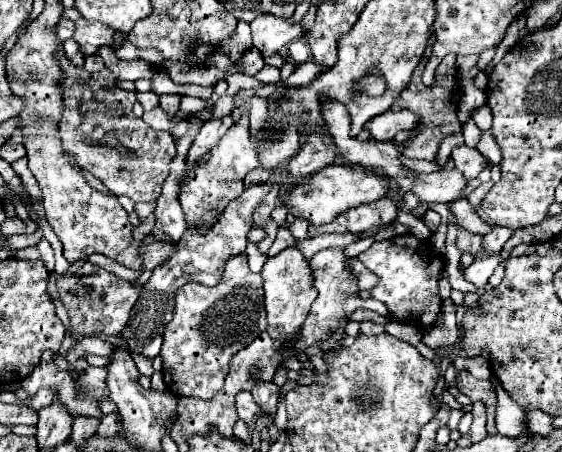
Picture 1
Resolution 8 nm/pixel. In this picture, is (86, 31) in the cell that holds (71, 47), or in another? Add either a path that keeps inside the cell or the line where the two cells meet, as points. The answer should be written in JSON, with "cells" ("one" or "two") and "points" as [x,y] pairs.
{"cells":"two","points":[[72,39],[75,39],[77,41],[77,44],[79,44],[80,49],[82,50],[82,53],[86,55]]}

